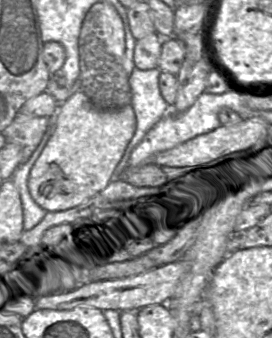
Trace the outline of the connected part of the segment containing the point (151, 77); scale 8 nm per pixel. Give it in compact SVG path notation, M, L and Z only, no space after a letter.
M134 68L130 75L131 102L136 116L136 131L126 150L133 150L146 133L171 109L159 89L161 70Z

